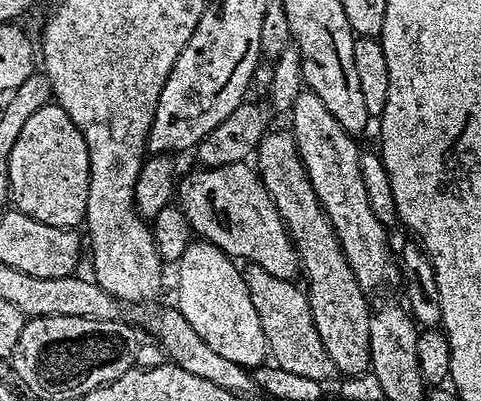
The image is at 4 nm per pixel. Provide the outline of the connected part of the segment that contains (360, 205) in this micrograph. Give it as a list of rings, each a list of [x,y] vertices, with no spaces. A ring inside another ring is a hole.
[[[302,91],[298,95],[292,106],[291,117],[291,132],[301,162],[315,187],[315,195],[323,211],[329,216],[329,222],[343,247],[343,255],[347,255],[347,263],[351,271],[355,271],[355,279],[359,279],[359,287],[372,291],[391,284],[393,280],[397,281],[399,265],[395,260],[395,249],[389,246],[390,234],[379,223],[379,219],[375,219],[375,211],[371,211],[371,203],[367,199],[367,187],[363,183],[363,160],[357,154],[358,142],[347,131],[343,131],[343,127],[339,127],[335,115],[327,111],[327,106],[314,93]]]

